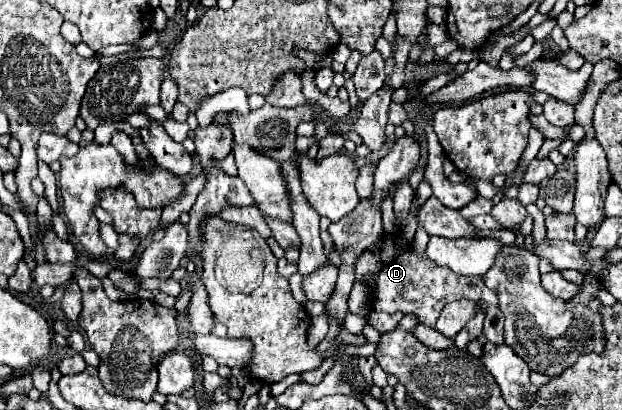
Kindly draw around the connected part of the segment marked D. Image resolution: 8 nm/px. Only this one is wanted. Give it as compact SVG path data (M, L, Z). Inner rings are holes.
M397 237L397 241L394 241L394 238L393 241L391 241L391 238L387 238L385 249L381 249L381 243L379 243L379 249L367 251L367 253L363 253L357 259L355 281L361 281L363 285L367 285L371 289L371 299L373 299L373 309L375 311L385 311L385 313L397 313L397 311L415 313L421 323L433 327L445 303L451 303L451 301L457 301L457 299L463 299L463 297L465 299L473 299L473 301L483 301L483 305L487 309L487 321L485 321L485 329L483 329L485 337L491 343L503 343L505 341L503 339L503 313L497 307L497 295L495 295L495 291L491 291L491 289L485 287L485 283L483 283L481 277L459 275L451 271L451 269L437 267L431 259L417 257L412 249L407 249L408 247L409 243L405 243L401 237Z

